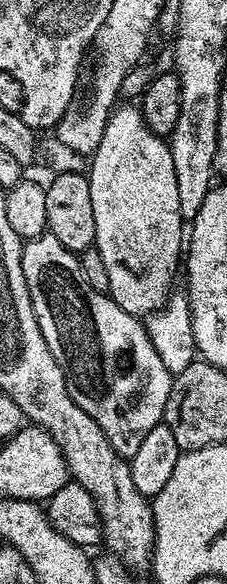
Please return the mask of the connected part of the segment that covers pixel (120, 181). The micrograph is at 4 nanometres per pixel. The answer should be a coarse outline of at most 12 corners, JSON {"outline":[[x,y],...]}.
{"outline":[[132,103],[90,157],[108,296],[163,309],[186,222],[167,140]]}

